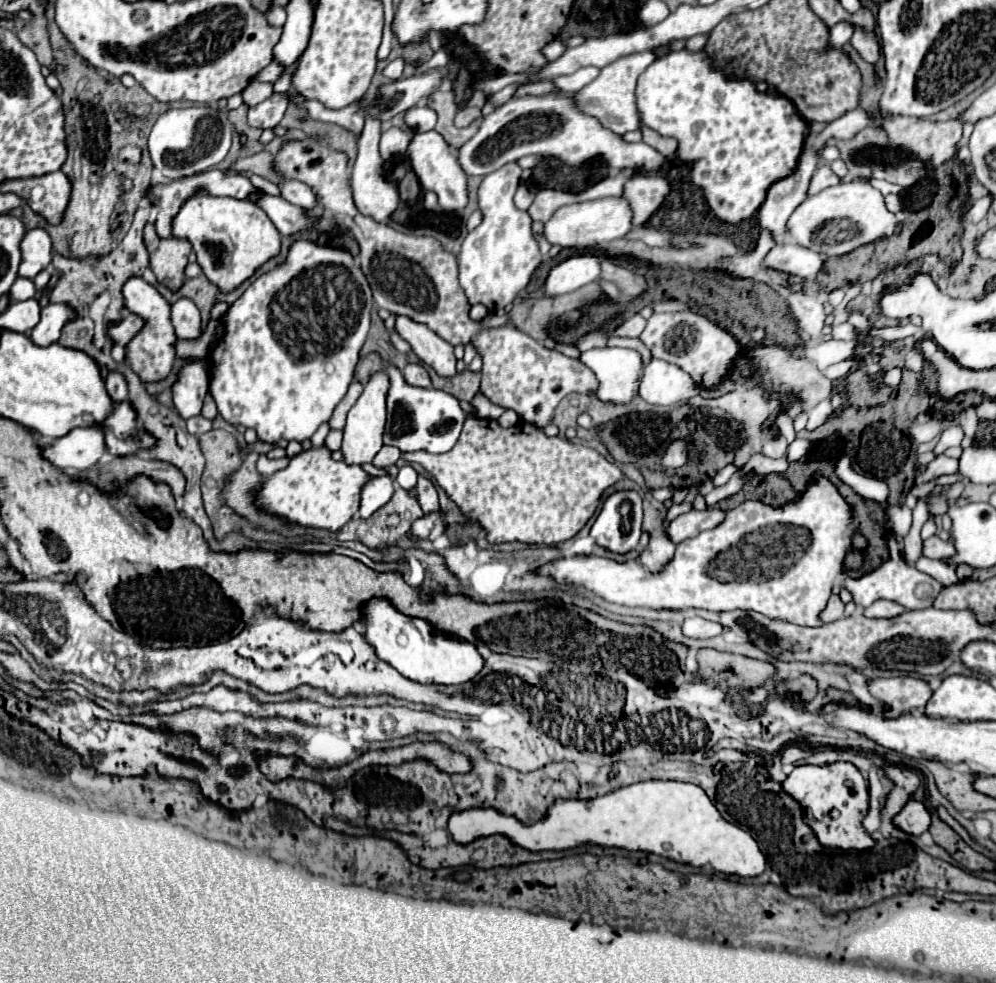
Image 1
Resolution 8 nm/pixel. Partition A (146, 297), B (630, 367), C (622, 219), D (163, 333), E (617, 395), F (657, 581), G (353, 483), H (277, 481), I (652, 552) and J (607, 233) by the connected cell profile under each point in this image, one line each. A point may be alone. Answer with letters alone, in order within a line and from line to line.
A D
B E
C J
F
G H
I

